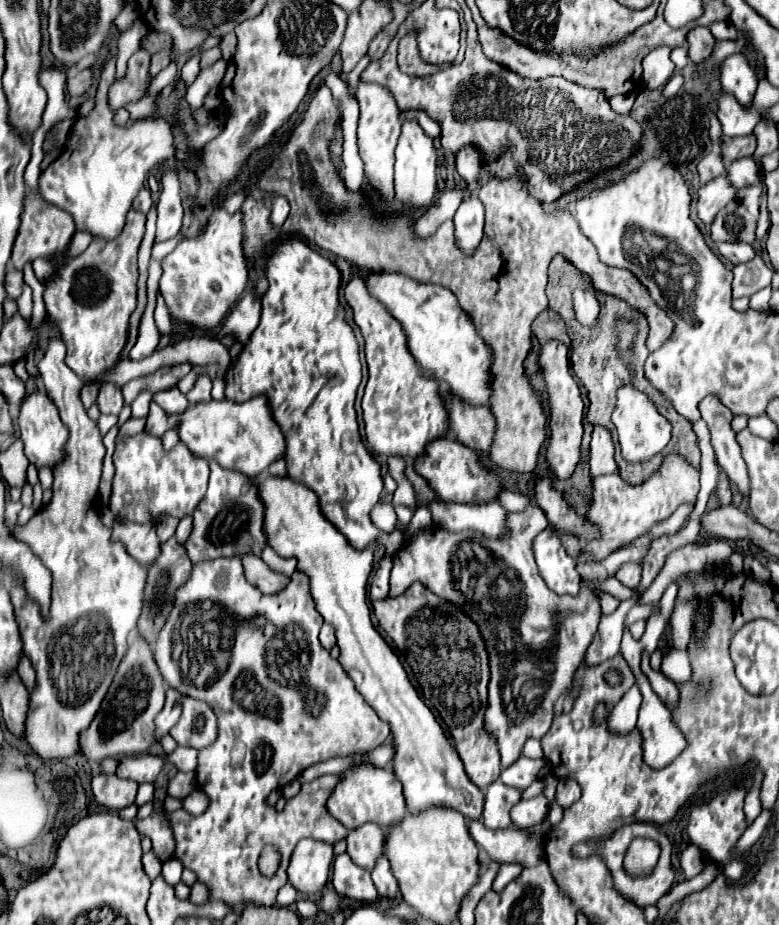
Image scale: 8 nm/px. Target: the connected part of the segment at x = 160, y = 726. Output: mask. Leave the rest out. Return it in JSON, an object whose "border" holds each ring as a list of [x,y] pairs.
{"border":[[[173,688],[167,690],[167,700],[163,710],[157,714],[155,718],[155,736],[157,740],[161,740],[165,734],[169,734],[169,730],[177,724],[179,716],[181,716],[181,694]]]}

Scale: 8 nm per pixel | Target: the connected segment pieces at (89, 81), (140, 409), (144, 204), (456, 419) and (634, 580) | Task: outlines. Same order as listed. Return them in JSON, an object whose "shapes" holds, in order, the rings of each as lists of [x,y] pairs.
{"shapes":[[[[91,68],[77,72],[77,74],[71,76],[69,82],[67,82],[67,90],[69,90],[71,96],[81,96],[81,94],[85,94],[91,86],[93,86],[93,70],[91,70]]],[[[143,390],[141,394],[137,394],[137,398],[133,400],[131,404],[131,418],[141,418],[141,416],[147,416],[147,410],[149,410],[149,404],[151,404],[151,398],[153,394],[149,390]]],[[[143,188],[143,190],[137,194],[137,198],[133,200],[133,208],[139,210],[139,212],[143,212],[143,214],[147,214],[147,212],[151,210],[151,206],[153,206],[151,192],[149,192],[147,188]]],[[[445,394],[445,400],[449,408],[449,426],[453,436],[461,444],[487,454],[497,430],[493,412],[489,412],[489,408],[473,408],[469,404],[463,404],[451,394]]],[[[623,564],[617,572],[617,580],[627,588],[637,588],[641,580],[641,564]]]]}

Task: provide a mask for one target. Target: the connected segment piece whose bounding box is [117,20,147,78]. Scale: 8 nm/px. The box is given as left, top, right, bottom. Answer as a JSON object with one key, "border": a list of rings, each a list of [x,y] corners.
{"border":[[[139,20],[131,30],[119,34],[119,54],[117,54],[117,78],[125,74],[127,70],[127,60],[133,52],[139,50],[141,46],[141,38],[147,34],[147,26],[143,26],[143,22]]]}

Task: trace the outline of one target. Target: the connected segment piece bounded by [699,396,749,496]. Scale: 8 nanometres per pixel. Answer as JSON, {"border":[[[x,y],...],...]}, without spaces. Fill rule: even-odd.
{"border":[[[717,396],[703,398],[699,408],[703,420],[709,424],[711,430],[711,444],[719,468],[727,474],[729,482],[733,482],[743,496],[749,496],[749,472],[745,468],[741,448],[735,440],[735,432],[731,428],[733,414],[717,400]]]}

